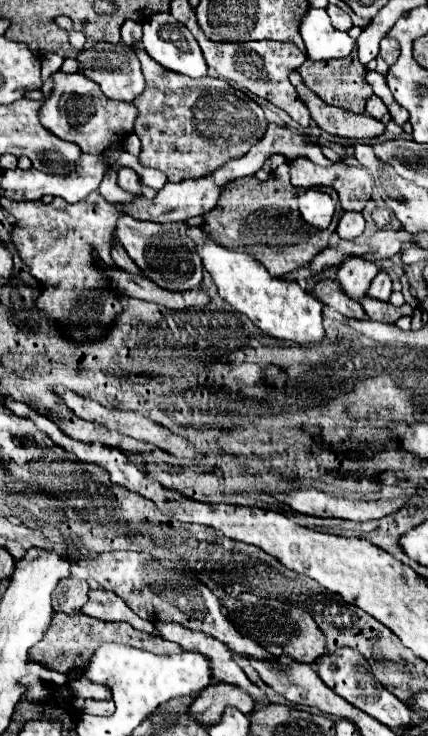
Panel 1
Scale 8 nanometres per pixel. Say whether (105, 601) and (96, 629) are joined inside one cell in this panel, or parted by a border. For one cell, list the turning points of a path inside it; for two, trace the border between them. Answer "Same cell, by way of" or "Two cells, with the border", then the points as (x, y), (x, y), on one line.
Two cells, with the border (81, 611), (86, 616), (97, 618), (104, 622), (122, 621), (130, 624), (136, 630), (157, 635)

